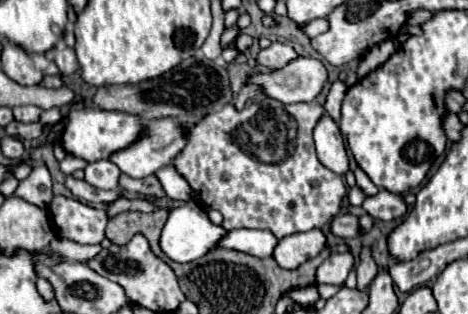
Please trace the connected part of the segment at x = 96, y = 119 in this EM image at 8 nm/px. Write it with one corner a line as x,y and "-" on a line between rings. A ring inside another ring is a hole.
89,105
89,107
77,109
69,115
69,121
61,135
61,145
67,153
71,153
75,157
81,157
85,161
97,161
97,159
107,159
109,155
131,147
143,135
145,135
145,127
137,115
95,109
93,105

